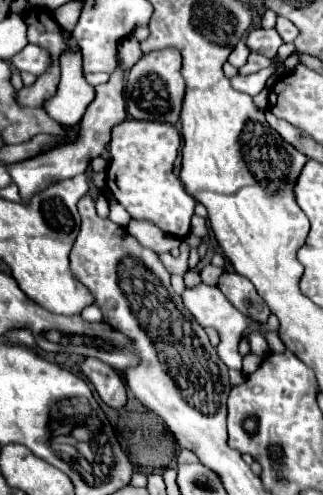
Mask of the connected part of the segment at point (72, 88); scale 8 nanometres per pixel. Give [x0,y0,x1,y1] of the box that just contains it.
[44,51,94,127]

